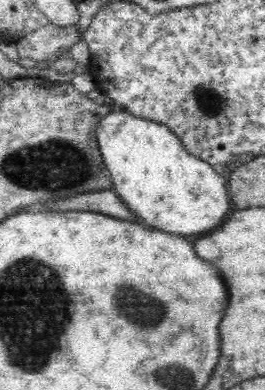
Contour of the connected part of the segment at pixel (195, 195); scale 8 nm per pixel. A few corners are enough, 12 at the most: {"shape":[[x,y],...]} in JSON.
{"shape":[[111,111],[96,138],[139,223],[194,240],[226,179],[166,125]]}

